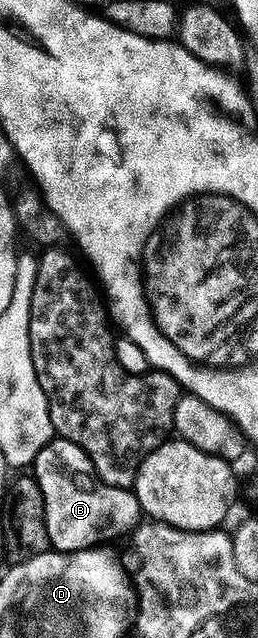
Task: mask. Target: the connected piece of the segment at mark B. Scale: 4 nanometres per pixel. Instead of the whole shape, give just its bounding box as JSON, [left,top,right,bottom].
[33,437,141,551]

